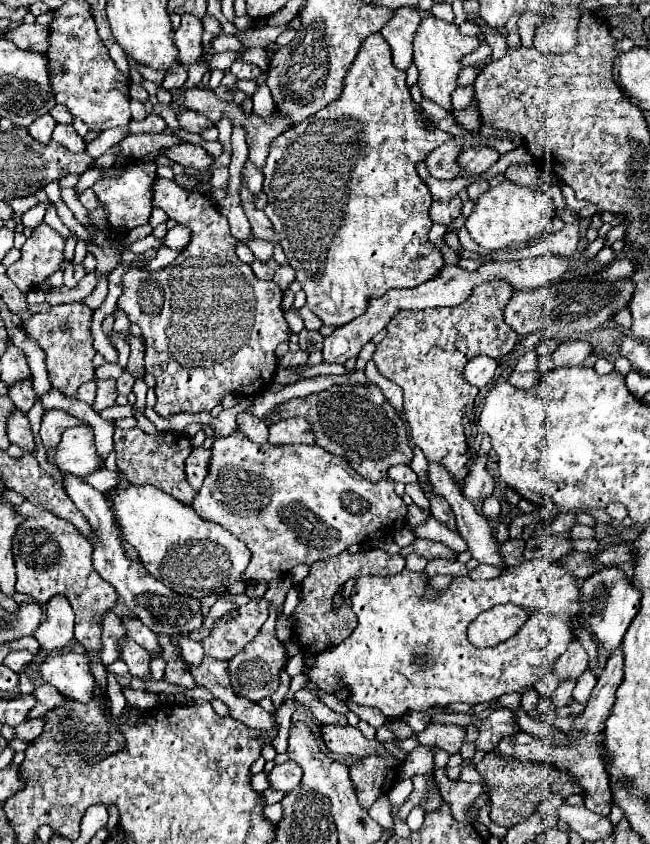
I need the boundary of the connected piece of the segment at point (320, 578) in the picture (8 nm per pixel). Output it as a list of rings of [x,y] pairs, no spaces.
[[[371,548],[357,554],[349,554],[345,550],[337,554],[337,558],[329,558],[313,564],[309,576],[301,582],[303,598],[293,612],[293,616],[297,618],[297,622],[293,624],[293,638],[299,642],[301,650],[309,654],[321,654],[323,650],[341,644],[355,630],[358,620],[351,607],[345,603],[339,608],[333,608],[333,596],[337,594],[337,590],[341,590],[341,586],[347,580],[355,580],[359,576],[391,576],[391,574],[399,574],[403,568],[405,568],[405,558],[401,558],[399,554],[389,554],[381,548]]]

